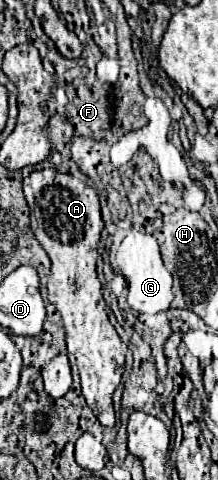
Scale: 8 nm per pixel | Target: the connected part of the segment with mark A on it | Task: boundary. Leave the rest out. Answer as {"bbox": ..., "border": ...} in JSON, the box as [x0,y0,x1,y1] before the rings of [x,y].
{"bbox":[23,169,127,427],"border":[[[55,169],[31,171],[31,175],[23,179],[23,191],[31,209],[31,231],[51,259],[51,275],[47,283],[49,301],[61,313],[67,351],[77,359],[83,395],[99,423],[113,427],[115,411],[111,397],[121,383],[127,345],[109,323],[101,283],[95,273],[95,261],[99,255],[97,243],[103,229],[97,191],[81,179],[69,173],[57,173]]]}

